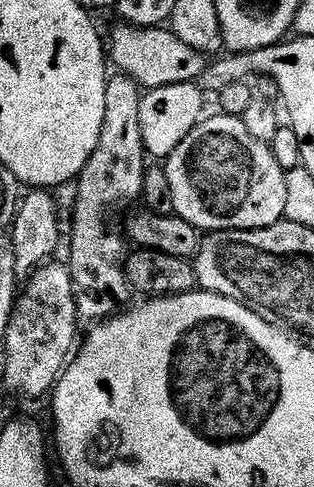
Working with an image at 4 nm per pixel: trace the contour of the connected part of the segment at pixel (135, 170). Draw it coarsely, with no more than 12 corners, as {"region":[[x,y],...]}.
{"region":[[108,78],[76,178],[69,274],[82,322],[131,296],[113,213],[142,196],[143,93]]}

